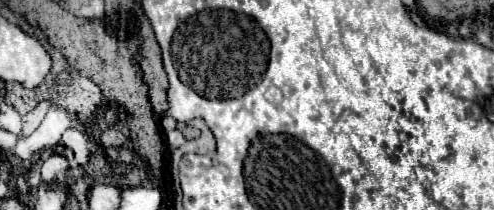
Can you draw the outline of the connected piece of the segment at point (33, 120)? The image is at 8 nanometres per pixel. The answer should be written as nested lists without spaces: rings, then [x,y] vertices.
[[[39,100],[39,104],[29,114],[23,116],[23,136],[31,134],[41,124],[49,108],[51,108],[51,100]]]

